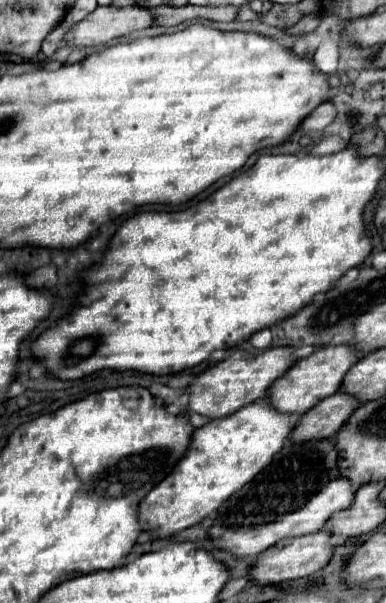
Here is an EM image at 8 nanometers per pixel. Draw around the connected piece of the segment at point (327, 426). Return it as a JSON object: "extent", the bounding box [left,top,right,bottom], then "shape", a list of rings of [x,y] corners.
{"extent":[292,392,362,442],"shape":[[[336,392],[334,396],[324,398],[312,410],[302,414],[300,428],[296,428],[296,436],[292,436],[292,440],[300,442],[330,438],[348,422],[348,418],[360,404],[362,402],[354,394],[346,392]]]}

